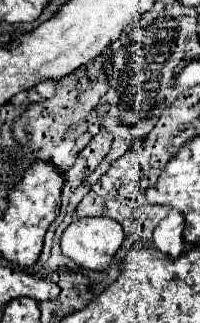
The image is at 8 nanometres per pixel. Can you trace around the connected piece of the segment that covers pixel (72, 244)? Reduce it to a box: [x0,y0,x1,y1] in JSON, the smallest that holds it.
[61,217,123,271]

